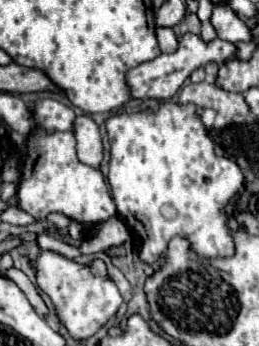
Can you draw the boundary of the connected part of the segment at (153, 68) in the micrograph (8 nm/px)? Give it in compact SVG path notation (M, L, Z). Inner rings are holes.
M187 33L183 35L183 39L179 41L179 49L175 53L163 53L153 61L147 61L145 65L137 65L135 69L131 69L127 73L127 81L131 87L131 97L139 97L139 99L173 99L173 95L179 91L179 87L183 85L183 81L191 75L191 71L195 71L197 67L207 65L209 61L215 63L225 63L229 59L233 59L237 53L237 47L229 41L223 39L215 39L211 43L205 43L199 35Z

